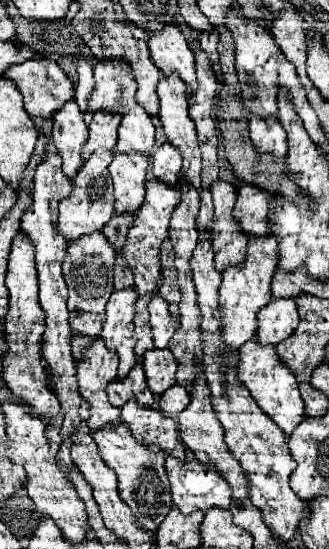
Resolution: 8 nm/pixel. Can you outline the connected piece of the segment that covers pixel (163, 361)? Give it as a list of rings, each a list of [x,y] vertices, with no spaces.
[[[169,348],[163,350],[147,350],[143,354],[143,370],[147,378],[147,386],[151,388],[153,394],[163,394],[167,388],[175,384],[175,370],[177,370],[177,360],[171,354]]]

